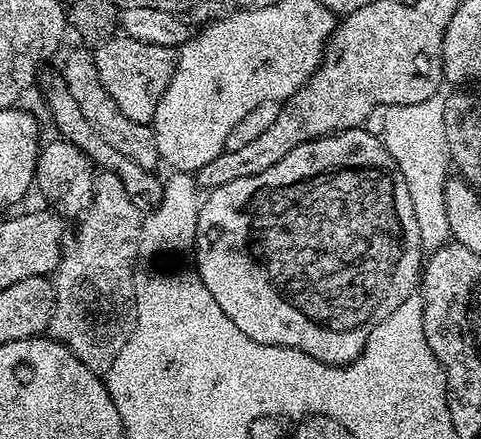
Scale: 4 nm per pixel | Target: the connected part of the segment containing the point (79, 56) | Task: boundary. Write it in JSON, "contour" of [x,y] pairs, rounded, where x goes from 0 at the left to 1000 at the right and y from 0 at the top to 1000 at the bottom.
{"contour":[[[162,109],[133,134],[127,164],[135,180],[135,198],[143,198],[143,216],[152,216],[152,226],[160,226],[160,244],[168,244],[168,262],[177,262],[177,271],[185,271],[193,298],[202,308],[210,308],[210,317],[218,317],[218,326],[227,326],[227,335],[243,335],[243,344],[252,344],[252,353],[293,371],[293,380],[322,385],[333,374],[333,364],[320,292],[314,285],[295,285],[268,271],[268,262],[260,262],[260,253],[252,253],[252,244],[243,244],[235,216],[227,216],[227,207],[218,207],[218,198],[210,189],[195,128],[179,109]]]}

